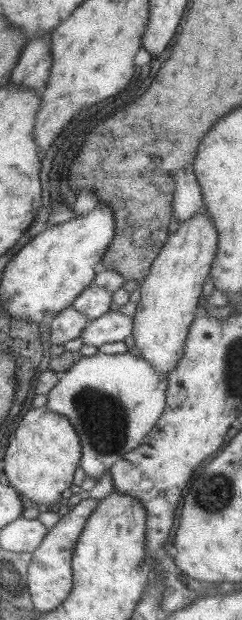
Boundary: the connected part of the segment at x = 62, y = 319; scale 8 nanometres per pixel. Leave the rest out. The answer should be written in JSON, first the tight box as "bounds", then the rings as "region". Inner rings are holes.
{"bounds":[48,307,90,345],"region":[[[73,307],[65,309],[65,312],[59,313],[59,315],[50,320],[51,332],[48,337],[50,345],[65,345],[67,341],[79,339],[85,326],[90,321],[83,313]]]}

